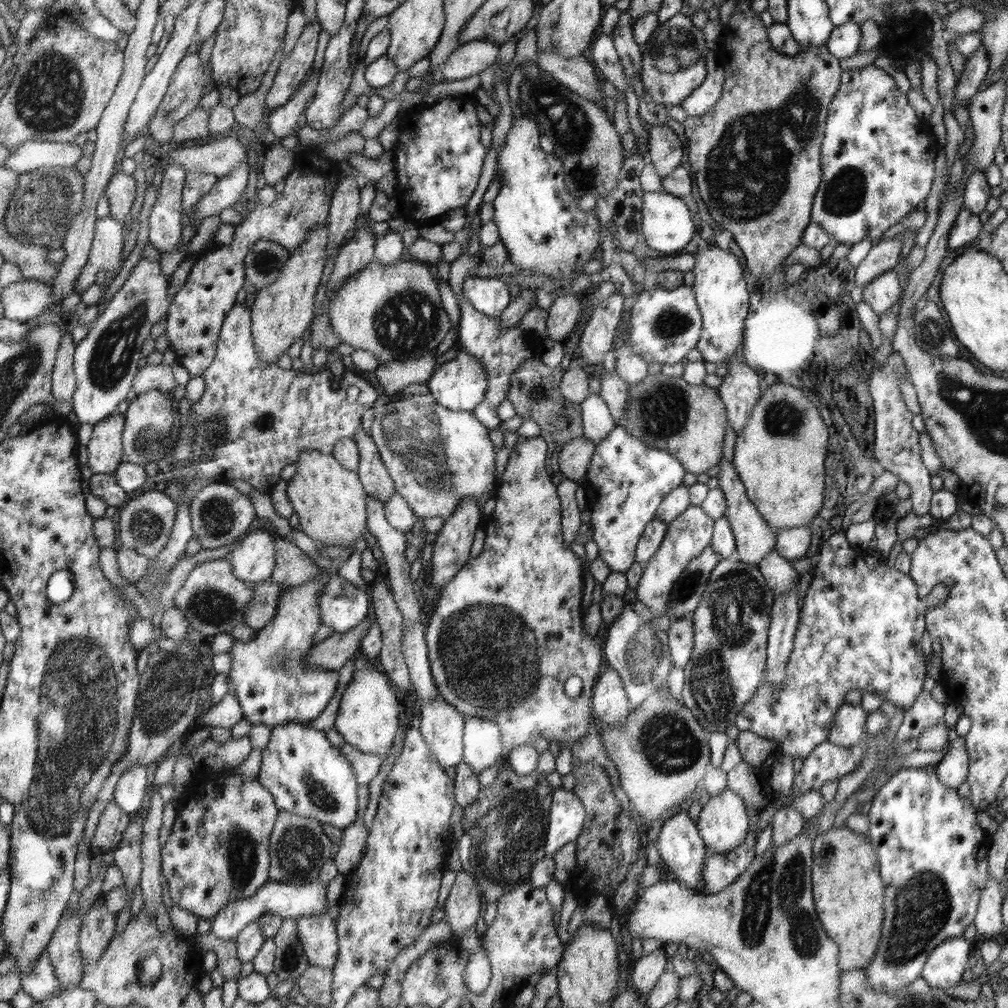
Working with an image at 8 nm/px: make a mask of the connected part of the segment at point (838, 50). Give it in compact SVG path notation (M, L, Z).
M847 23L835 26L825 46L826 49L831 50L832 56L841 60L859 53L860 47L863 46L863 40L864 36L860 25Z

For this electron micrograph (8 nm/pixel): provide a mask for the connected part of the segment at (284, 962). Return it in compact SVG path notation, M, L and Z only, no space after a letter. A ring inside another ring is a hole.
M285 919L280 925L278 933L273 937L276 944L274 974L278 975L280 984L291 980L300 979L300 974L308 969L307 956L304 956L302 942L299 940L299 929L296 919Z

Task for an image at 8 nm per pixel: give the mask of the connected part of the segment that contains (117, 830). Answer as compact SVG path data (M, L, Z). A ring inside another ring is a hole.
M114 801L109 802L100 815L90 847L101 848L104 853L117 849L131 815L124 812Z

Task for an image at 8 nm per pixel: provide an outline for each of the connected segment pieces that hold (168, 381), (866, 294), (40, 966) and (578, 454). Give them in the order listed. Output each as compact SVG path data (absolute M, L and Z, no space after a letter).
M146 364L137 370L133 378L132 389L137 394L149 391L159 390L160 392L172 395L177 382L172 375L172 366L158 364L152 366Z
M896 269L884 272L863 288L863 299L873 311L882 316L901 298L899 272Z
M44 951L38 960L39 962L32 968L30 974L21 974L22 990L28 993L34 1001L44 1002L66 989L58 981L58 975L54 971L48 952Z
M584 436L569 440L560 449L560 474L575 483L584 480L592 456L595 455L595 448L595 444Z

